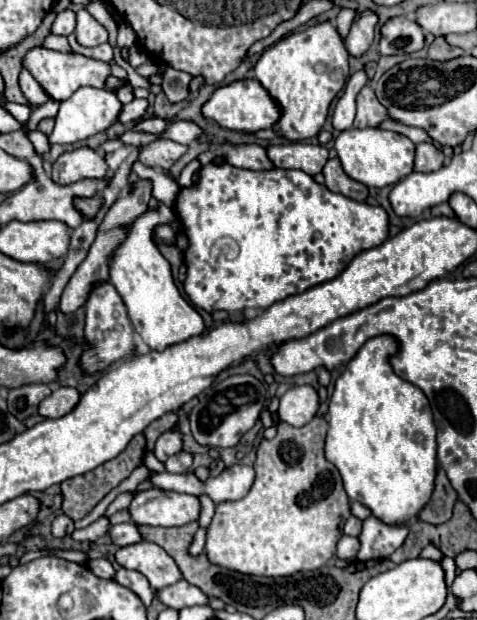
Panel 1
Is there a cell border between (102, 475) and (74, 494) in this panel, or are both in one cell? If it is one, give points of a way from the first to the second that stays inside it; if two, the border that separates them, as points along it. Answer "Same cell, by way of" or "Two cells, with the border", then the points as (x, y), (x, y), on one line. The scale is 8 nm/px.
Same cell, by way of (89, 489)

